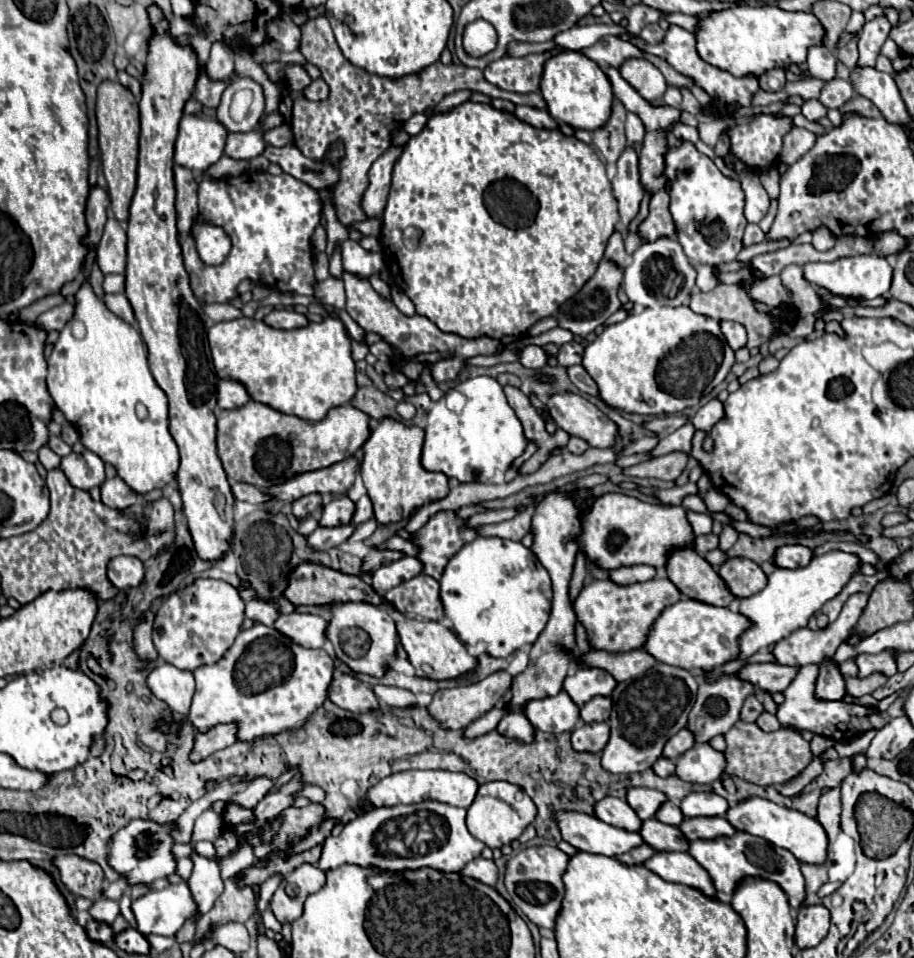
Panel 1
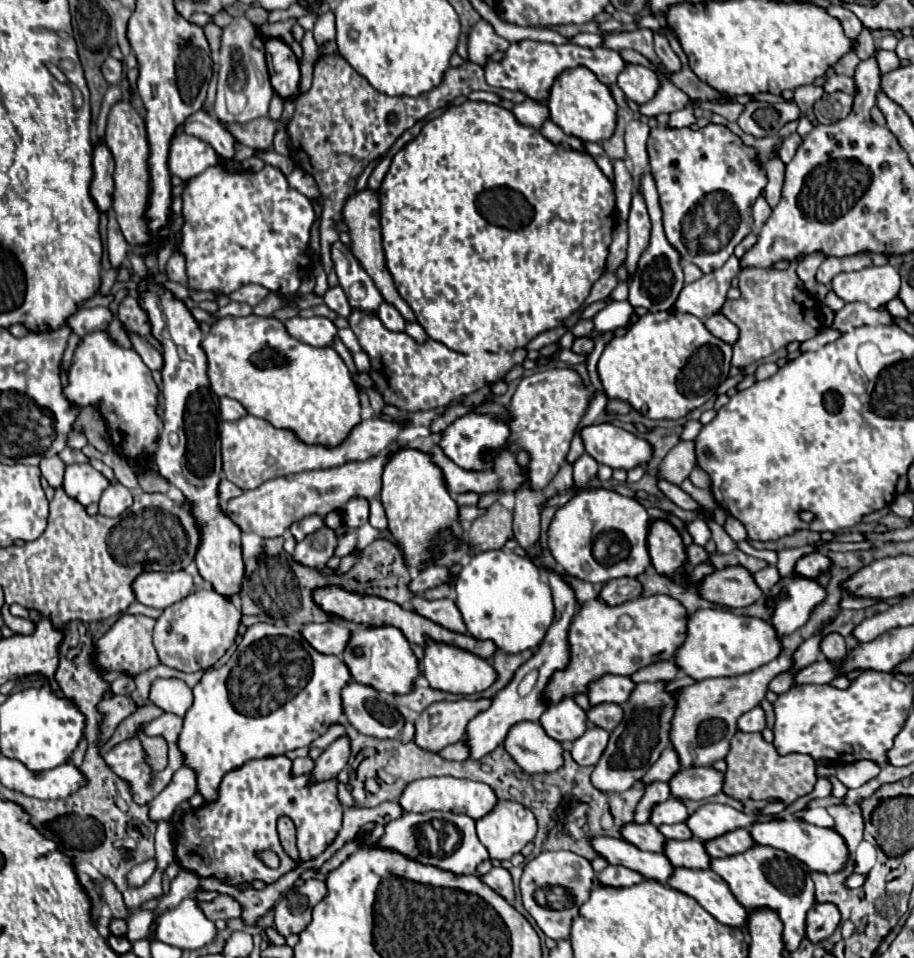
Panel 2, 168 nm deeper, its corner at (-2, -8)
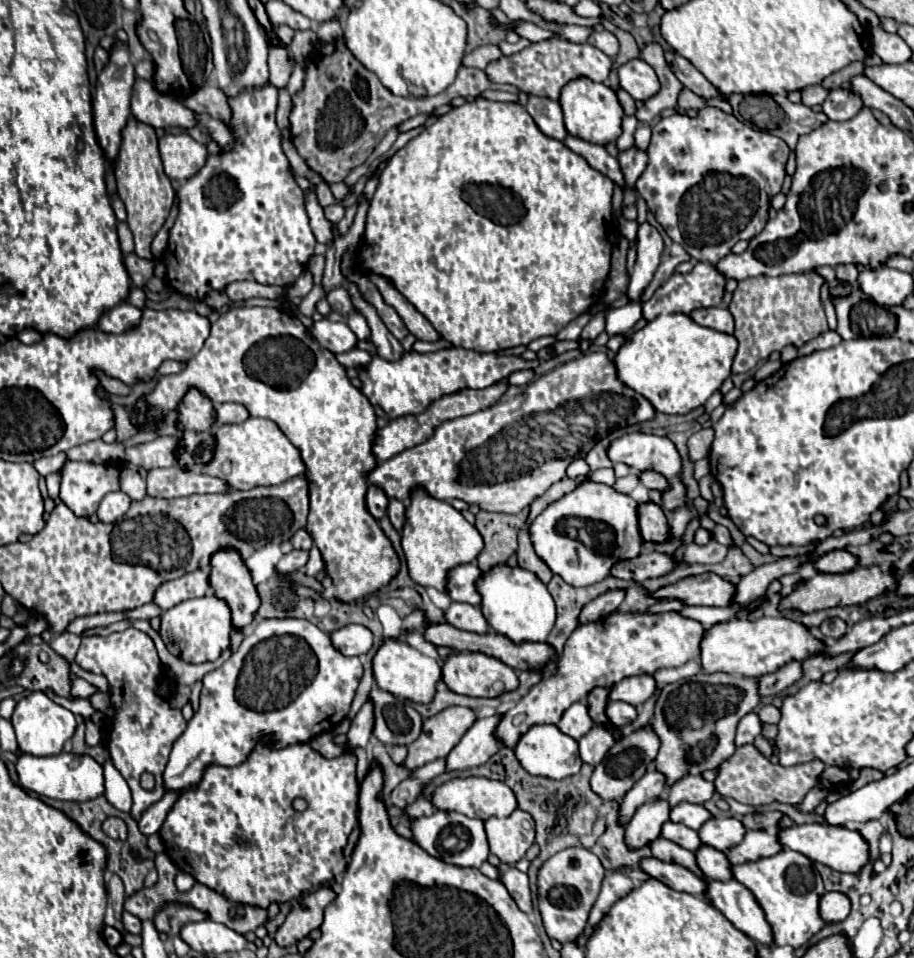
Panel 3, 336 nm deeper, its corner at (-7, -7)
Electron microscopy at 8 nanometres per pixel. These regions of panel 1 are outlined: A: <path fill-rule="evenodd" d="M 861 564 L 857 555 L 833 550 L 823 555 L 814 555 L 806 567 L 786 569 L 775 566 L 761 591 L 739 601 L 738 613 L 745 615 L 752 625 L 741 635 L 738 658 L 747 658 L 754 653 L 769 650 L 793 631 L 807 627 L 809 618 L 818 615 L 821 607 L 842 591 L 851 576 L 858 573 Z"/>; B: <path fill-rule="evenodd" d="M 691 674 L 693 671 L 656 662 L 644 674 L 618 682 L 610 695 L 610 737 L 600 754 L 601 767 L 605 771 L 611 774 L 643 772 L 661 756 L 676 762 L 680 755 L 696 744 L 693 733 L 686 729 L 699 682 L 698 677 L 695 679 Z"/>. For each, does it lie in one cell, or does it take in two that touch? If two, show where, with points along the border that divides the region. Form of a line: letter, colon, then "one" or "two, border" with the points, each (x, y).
A: one
B: two, border (685, 728), (680, 728), (663, 745), (662, 755)

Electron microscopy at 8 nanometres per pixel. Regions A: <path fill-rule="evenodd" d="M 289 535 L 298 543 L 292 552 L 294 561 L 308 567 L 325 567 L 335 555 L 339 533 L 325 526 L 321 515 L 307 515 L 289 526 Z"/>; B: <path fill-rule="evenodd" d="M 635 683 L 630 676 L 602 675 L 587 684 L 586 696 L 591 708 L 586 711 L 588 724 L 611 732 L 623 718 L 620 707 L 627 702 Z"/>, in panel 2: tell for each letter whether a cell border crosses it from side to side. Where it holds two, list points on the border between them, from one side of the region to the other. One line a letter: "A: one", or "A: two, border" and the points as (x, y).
A: two, border (324, 526), (320, 526), (297, 541)
B: two, border (620, 705), (615, 702), (600, 702), (591, 706)

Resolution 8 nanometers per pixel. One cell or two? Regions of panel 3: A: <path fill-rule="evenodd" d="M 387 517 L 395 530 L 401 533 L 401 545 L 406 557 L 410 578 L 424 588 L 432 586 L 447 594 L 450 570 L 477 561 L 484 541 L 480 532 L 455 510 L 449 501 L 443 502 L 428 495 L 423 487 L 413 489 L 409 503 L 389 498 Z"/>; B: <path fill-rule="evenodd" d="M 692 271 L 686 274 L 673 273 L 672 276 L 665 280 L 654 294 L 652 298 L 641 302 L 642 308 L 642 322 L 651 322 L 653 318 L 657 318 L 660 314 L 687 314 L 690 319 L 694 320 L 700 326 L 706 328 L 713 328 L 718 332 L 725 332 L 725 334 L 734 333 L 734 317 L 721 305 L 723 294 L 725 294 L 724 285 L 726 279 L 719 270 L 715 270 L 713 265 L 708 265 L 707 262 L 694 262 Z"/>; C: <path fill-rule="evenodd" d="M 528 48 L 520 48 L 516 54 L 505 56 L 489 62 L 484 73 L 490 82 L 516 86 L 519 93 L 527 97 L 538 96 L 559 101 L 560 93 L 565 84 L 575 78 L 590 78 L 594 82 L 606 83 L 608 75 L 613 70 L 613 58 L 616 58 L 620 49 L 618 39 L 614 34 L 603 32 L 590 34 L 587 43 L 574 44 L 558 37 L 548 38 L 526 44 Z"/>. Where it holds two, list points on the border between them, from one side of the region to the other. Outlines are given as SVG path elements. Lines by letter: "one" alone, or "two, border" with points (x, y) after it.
A: two, border (408, 504), (404, 511), (404, 524), (400, 530), (401, 532)
B: two, border (721, 305), (693, 309), (687, 315)
C: two, border (586, 43), (593, 45), (612, 58)

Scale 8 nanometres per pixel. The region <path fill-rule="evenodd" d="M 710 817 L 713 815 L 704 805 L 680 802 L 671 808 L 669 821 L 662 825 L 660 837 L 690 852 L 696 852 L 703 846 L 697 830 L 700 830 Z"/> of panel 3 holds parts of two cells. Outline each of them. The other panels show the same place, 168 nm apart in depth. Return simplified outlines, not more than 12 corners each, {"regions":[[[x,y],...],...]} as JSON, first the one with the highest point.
{"regions":[[[680,802],[669,821],[700,830],[710,817],[701,804]],[[666,821],[660,837],[696,852],[703,846],[697,830]]]}

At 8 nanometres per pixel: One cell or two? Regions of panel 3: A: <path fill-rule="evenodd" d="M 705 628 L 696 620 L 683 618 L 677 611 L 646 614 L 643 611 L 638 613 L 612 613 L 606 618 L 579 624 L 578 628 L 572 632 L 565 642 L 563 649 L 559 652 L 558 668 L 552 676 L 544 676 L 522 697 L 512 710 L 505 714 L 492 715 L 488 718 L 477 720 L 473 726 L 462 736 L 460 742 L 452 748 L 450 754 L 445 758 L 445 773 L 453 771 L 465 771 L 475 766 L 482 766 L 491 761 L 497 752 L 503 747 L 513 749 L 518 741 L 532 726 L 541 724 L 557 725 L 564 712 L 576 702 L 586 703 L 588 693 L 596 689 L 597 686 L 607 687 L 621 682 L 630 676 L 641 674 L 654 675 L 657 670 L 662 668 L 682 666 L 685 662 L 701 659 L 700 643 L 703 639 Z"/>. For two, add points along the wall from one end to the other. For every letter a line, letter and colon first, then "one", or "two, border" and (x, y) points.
A: two, border (501, 716), (495, 726), (494, 735), (502, 747)

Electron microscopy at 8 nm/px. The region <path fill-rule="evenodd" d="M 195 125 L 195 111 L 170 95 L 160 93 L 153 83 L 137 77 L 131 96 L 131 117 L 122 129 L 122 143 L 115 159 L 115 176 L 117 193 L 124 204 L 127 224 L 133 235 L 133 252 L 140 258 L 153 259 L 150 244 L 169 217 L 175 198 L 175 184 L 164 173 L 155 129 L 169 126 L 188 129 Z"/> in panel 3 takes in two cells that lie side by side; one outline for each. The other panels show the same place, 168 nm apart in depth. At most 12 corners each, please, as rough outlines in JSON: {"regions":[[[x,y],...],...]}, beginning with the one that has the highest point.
{"regions":[[[137,77],[131,117],[152,128],[191,128],[195,111]],[[130,117],[115,159],[133,252],[169,217],[175,184],[155,128]]]}

